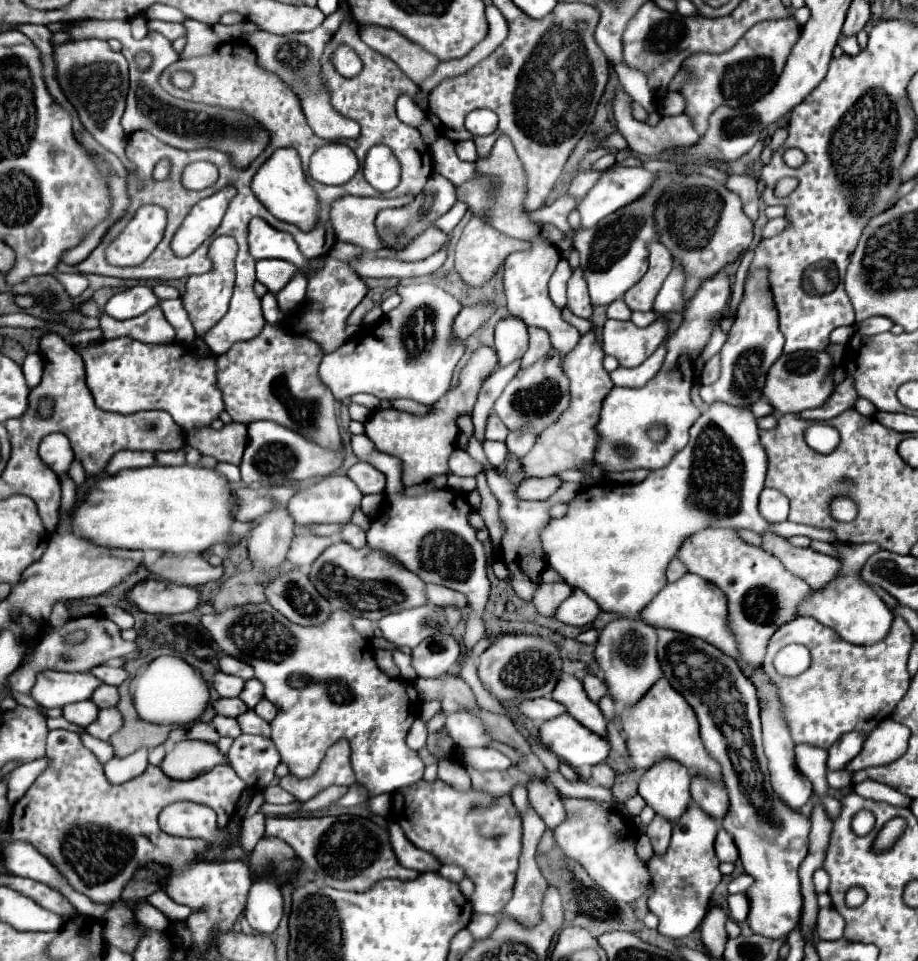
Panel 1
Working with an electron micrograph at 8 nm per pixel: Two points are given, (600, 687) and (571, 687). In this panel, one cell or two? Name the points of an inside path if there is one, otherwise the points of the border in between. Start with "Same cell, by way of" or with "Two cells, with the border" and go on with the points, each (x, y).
Two cells, with the border (581, 678), (587, 697), (590, 698), (592, 702), (595, 702), (598, 705)

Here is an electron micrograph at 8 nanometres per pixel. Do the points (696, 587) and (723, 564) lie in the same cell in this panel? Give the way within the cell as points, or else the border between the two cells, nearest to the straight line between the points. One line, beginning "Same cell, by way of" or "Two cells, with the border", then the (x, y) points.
Two cells, with the border (687, 573), (701, 576), (704, 580), (715, 584), (726, 595), (727, 623), (737, 642), (738, 655)

